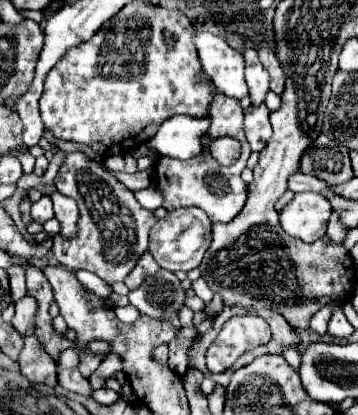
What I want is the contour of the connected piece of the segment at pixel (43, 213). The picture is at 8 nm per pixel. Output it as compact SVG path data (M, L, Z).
M44 195L40 201L32 203L30 217L32 217L32 221L36 221L36 223L46 223L48 219L52 219L52 217L54 217L52 201L50 201L50 197L48 197L48 195Z

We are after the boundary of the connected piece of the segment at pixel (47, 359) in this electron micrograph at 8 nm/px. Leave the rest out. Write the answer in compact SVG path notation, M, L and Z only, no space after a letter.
M26 337L24 349L20 353L20 373L28 377L34 383L44 383L48 387L54 387L58 383L56 379L56 363L54 359L42 349L36 337Z

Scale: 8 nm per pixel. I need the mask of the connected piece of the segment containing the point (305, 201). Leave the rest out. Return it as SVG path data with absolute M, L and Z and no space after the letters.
M296 193L294 199L280 211L280 227L304 243L314 243L326 235L330 215L332 207L324 195Z

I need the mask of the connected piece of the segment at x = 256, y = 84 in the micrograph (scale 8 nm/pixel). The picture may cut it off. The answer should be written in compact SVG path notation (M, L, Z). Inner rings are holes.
M246 49L244 53L246 59L246 85L250 89L250 99L252 105L262 105L266 99L266 93L270 91L270 75L264 69L264 65L258 59L258 53L254 49Z

